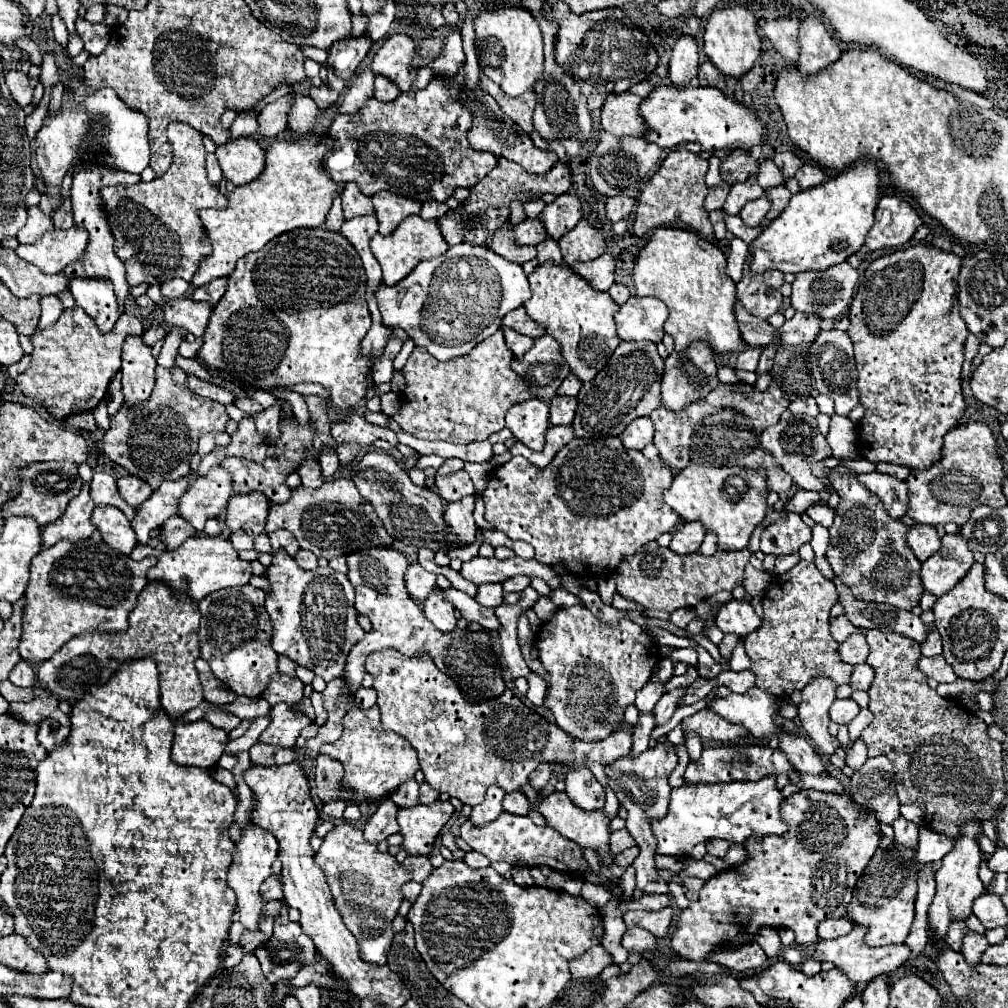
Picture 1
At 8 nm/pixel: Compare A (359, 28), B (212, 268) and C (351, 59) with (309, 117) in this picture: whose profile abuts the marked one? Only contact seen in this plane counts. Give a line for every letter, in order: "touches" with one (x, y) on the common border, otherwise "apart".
A: apart
B: touches (301, 136)
C: apart

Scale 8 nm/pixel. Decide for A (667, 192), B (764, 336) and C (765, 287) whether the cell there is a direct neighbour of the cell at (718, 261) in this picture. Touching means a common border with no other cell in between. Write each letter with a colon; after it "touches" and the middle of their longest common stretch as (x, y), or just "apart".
A: touches (683, 227)
B: touches (736, 321)
C: touches (735, 291)

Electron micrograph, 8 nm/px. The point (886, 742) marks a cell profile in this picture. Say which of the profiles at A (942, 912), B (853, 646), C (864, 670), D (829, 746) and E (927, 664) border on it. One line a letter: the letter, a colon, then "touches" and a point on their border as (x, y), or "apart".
A: touches (967, 821)
B: touches (867, 645)
C: touches (874, 674)
D: apart
E: touches (918, 667)

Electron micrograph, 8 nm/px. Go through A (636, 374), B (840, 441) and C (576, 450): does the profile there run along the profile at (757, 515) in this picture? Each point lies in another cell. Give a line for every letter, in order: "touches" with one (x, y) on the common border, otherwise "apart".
A: apart
B: apart
C: touches (668, 504)

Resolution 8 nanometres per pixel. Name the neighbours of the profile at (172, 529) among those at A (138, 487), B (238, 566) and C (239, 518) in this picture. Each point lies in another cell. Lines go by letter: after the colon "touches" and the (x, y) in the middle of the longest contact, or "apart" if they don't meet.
A: apart
B: touches (178, 545)
C: apart

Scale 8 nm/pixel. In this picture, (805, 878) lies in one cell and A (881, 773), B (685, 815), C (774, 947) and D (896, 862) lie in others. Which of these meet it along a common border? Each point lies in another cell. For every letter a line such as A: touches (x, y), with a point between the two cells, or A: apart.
A: touches (864, 806)
B: touches (773, 834)
C: touches (762, 927)
D: touches (858, 878)

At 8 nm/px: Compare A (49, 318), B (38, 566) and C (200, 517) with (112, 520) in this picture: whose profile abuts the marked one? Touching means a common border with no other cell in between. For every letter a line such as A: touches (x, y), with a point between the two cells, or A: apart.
A: apart
B: touches (114, 548)
C: apart

